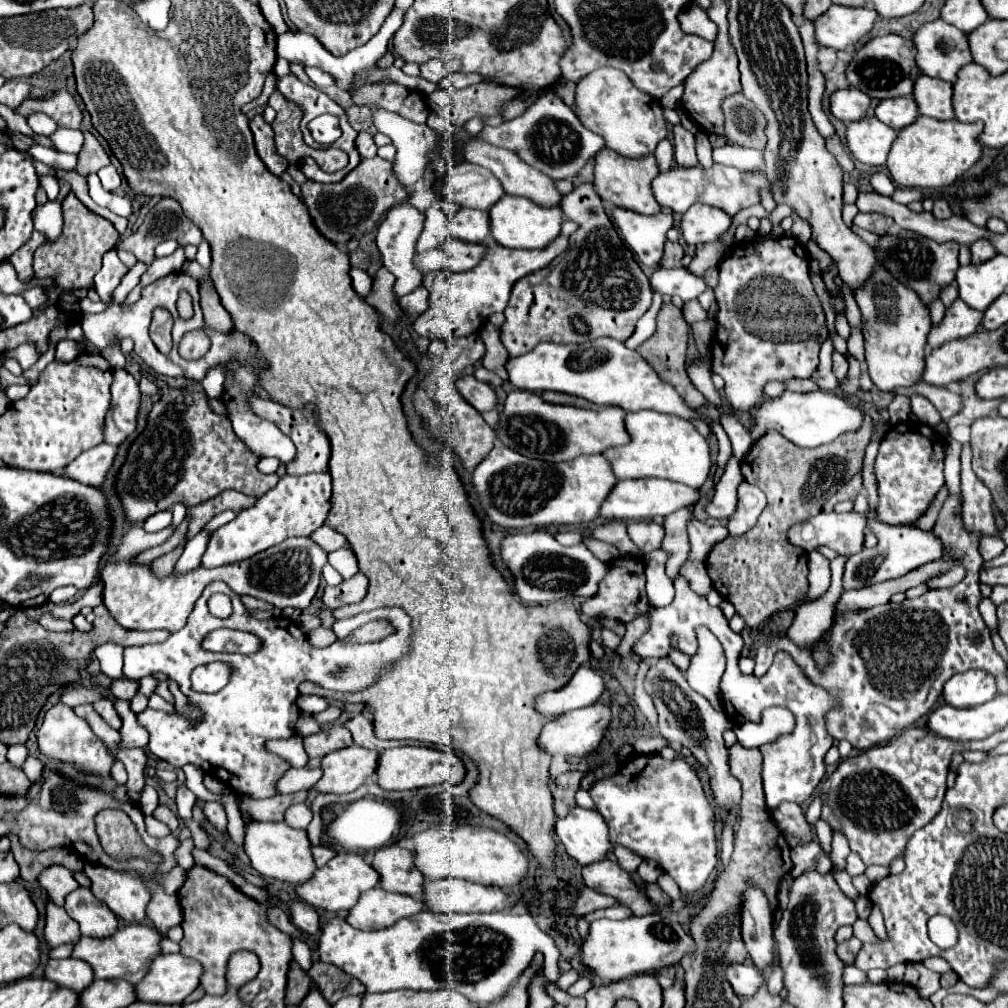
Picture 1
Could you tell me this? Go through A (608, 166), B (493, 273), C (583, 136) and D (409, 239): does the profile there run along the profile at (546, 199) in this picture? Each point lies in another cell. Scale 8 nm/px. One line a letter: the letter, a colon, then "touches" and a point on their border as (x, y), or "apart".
A: apart
B: apart
C: touches (516, 156)
D: apart

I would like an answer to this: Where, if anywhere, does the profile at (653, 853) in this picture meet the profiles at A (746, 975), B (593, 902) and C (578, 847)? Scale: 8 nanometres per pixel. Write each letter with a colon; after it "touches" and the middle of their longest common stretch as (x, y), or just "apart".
A: apart
B: apart
C: touches (607, 827)

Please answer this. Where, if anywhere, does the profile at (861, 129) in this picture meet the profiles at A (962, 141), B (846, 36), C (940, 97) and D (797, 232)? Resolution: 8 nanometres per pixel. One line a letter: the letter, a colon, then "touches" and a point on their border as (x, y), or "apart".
A: touches (890, 147)
B: apart
C: apart
D: apart

